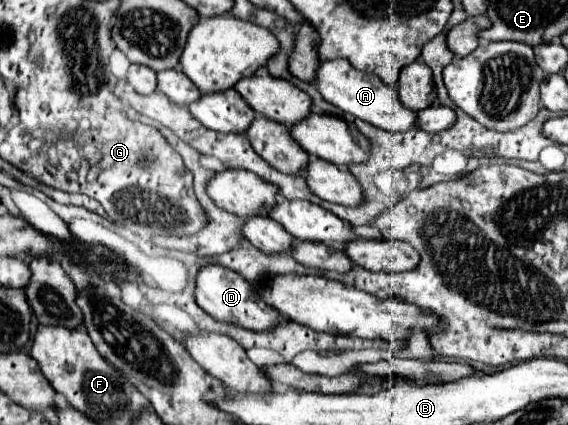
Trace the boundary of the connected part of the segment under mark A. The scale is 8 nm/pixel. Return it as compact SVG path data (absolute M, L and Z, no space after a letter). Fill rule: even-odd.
M345 58L321 62L321 68L317 72L317 88L327 102L377 128L385 128L389 132L407 132L417 122L417 112L401 106L395 88L385 86L385 82L381 82L381 78L377 78L375 74L365 74L353 68Z

